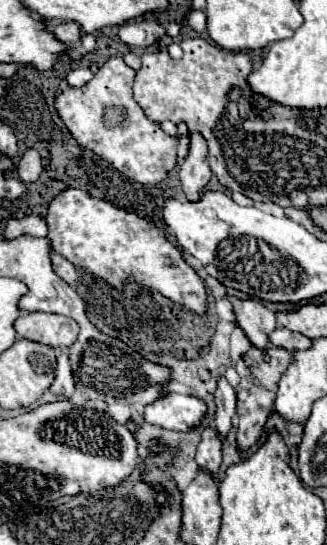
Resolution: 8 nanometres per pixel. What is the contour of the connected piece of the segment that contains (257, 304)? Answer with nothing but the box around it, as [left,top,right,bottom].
[229,297,277,349]

